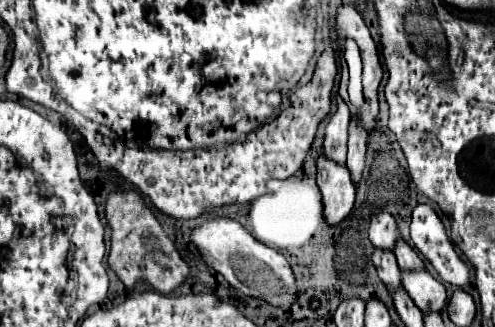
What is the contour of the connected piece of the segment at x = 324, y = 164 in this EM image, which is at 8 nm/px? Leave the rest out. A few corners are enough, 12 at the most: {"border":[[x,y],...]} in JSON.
{"border":[[317,158],[325,220],[337,226],[355,202],[347,164]]}

